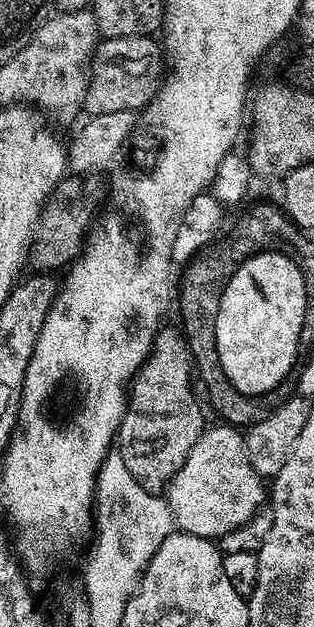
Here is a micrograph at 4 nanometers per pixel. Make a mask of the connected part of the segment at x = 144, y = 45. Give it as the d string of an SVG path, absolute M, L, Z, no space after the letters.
M136 34L135 36L119 36L118 38L106 38L98 41L97 48L93 52L91 65L87 70L87 81L85 84L85 101L83 103L83 110L86 110L86 115L92 116L95 114L106 114L107 112L141 112L144 111L148 103L157 95L157 87L163 81L163 50L159 45L156 37L146 36L144 34Z

